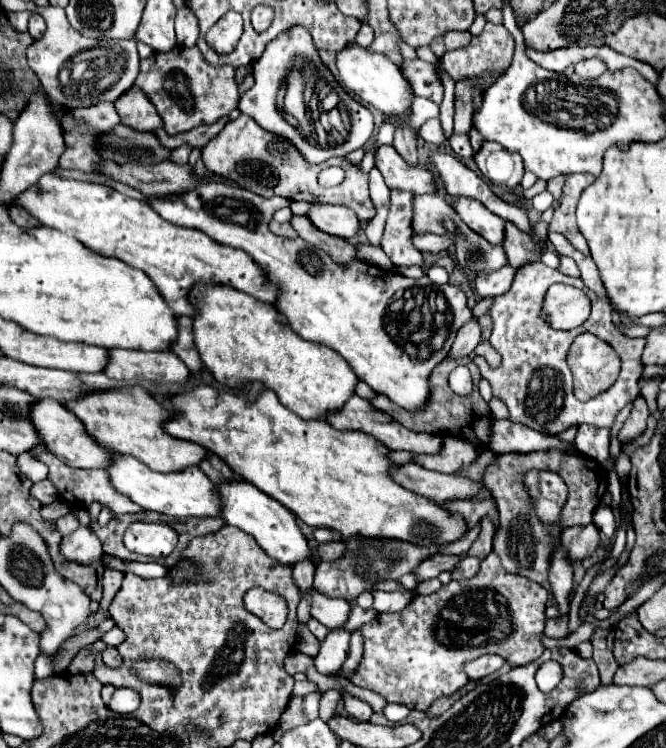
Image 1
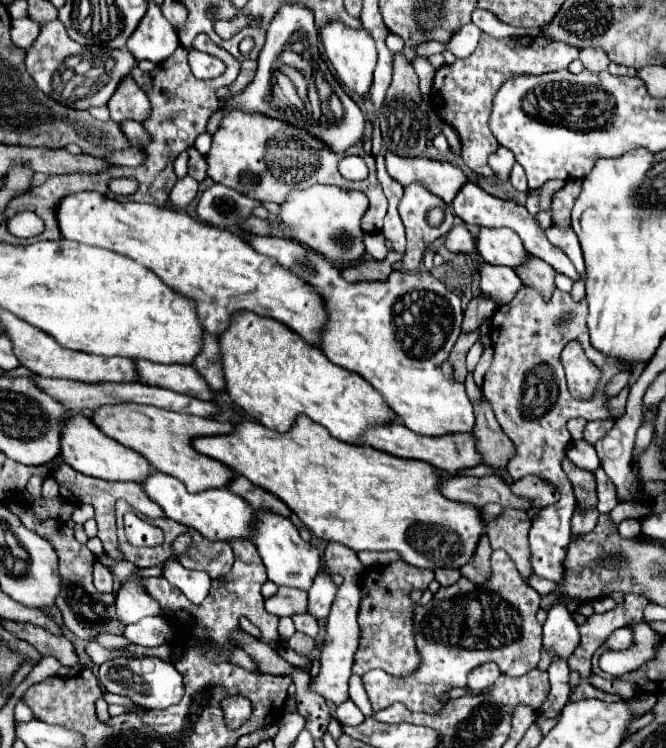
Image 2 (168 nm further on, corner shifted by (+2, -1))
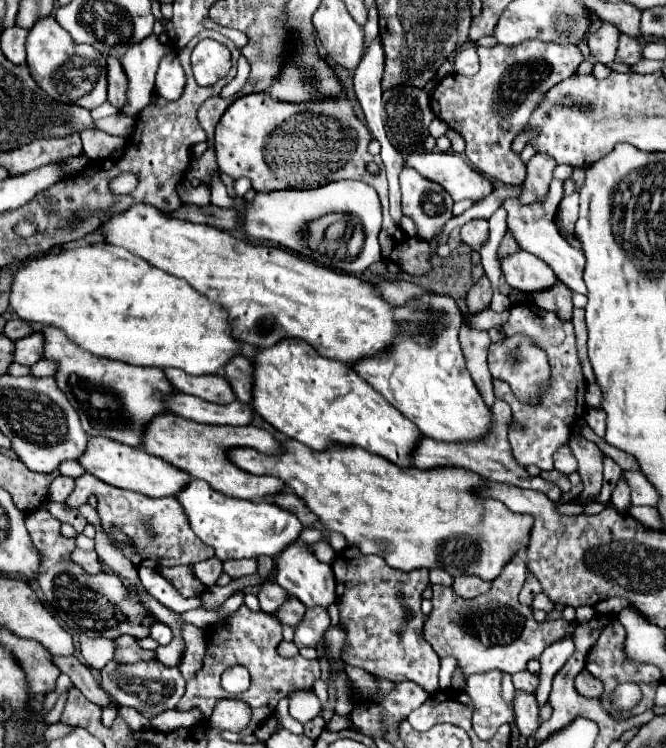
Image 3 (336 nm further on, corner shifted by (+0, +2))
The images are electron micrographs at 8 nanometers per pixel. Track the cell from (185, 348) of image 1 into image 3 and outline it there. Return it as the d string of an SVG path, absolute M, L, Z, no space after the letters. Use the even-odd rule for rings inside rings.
M238 355L234 357L220 373L230 381L238 401L250 403L252 401L252 361Z

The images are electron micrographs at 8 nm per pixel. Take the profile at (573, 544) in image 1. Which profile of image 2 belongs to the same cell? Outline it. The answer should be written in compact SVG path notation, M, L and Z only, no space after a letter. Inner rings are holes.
M590 508L590 510L576 510L572 516L572 536L584 536L588 532L594 530L596 520L598 520L598 510Z

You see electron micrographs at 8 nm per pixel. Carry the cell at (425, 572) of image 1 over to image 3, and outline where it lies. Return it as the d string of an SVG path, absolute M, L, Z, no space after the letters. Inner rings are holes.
M346 547L340 553L336 553L332 561L332 571L336 577L336 599L340 609L340 623L342 627L346 627L346 651L342 651L342 661L346 665L360 667L376 677L395 683L405 680L414 681L426 693L430 695L436 693L440 689L438 685L440 657L424 639L424 633L422 633L424 615L420 611L422 591L428 587L428 569L414 569L408 573L398 571L388 567L376 555L362 555L358 547Z

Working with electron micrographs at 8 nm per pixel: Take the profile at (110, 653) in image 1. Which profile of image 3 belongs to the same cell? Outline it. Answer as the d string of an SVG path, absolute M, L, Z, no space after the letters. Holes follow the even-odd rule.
M110 661L100 671L100 677L102 677L102 689L106 693L110 693L120 705L134 707L146 719L152 719L152 717L160 715L162 711L176 709L178 701L184 695L184 687L186 687L186 681L182 679L182 675L176 667L168 669L160 661L144 661L144 663L136 663L136 665L118 665L118 663Z

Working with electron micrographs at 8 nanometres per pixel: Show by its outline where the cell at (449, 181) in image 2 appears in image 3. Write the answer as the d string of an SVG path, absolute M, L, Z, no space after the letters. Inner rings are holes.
M418 153L406 159L408 167L414 167L420 175L440 183L454 201L480 201L494 191L488 177L474 171L456 153Z

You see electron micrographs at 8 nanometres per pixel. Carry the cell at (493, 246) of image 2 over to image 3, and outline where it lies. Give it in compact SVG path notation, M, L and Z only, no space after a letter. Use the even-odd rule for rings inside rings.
M518 251L512 257L500 261L502 273L508 285L522 293L538 293L550 289L558 279L554 271L536 255L528 251Z

